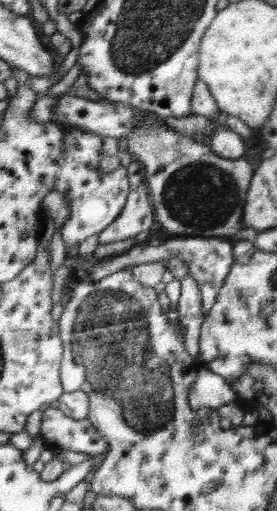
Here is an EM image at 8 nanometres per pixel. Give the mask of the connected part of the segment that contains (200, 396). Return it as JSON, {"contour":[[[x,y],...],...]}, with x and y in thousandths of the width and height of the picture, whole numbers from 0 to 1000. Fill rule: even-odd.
{"contour":[[[726,720],[708,726],[700,757],[686,763],[686,796],[704,804],[744,802],[758,796],[787,800],[801,793],[848,787],[859,779],[834,750],[755,722]]]}

